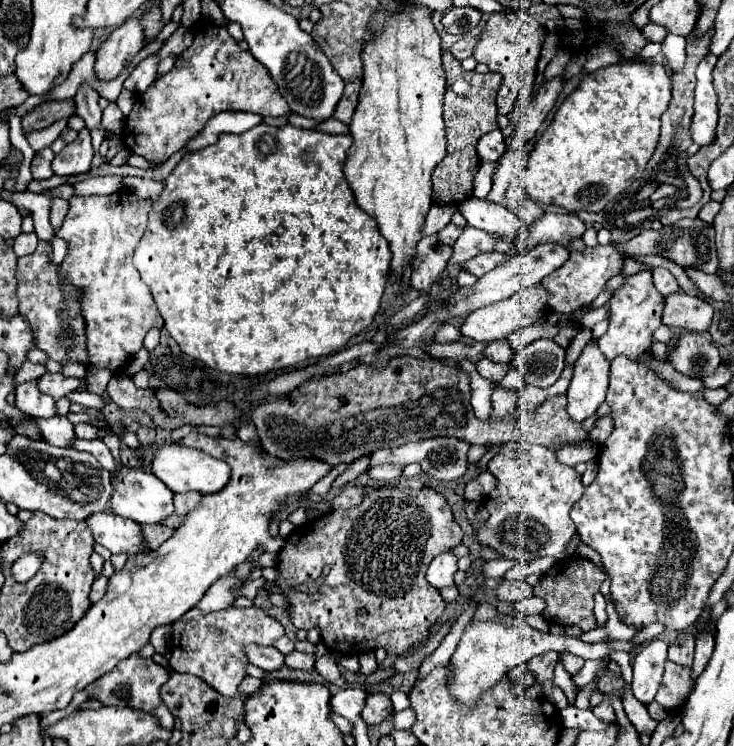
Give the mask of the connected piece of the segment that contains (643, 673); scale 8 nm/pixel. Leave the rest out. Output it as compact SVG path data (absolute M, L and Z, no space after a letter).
M652 640L644 644L640 648L640 654L636 654L632 694L642 704L648 704L654 700L662 684L666 662L668 662L668 644L662 640Z

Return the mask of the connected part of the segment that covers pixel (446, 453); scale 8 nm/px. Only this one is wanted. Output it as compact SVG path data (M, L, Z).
M428 438L428 440L420 440L420 442L406 442L402 446L396 448L382 448L376 450L370 456L370 466L376 464L398 464L398 466L406 466L406 464L420 464L422 472L428 474L434 480L440 482L452 482L458 480L466 474L468 470L468 450L470 450L470 442L460 440L460 438Z

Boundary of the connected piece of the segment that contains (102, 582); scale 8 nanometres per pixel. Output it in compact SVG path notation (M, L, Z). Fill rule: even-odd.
M98 576L98 578L94 580L92 590L90 590L90 602L92 602L92 604L98 602L98 600L106 594L106 584L108 584L108 580L106 580L104 576Z

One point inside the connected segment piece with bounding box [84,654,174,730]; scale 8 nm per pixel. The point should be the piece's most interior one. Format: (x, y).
(135, 682)

